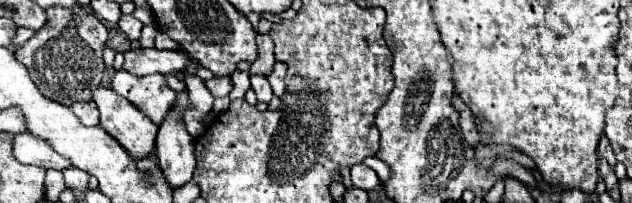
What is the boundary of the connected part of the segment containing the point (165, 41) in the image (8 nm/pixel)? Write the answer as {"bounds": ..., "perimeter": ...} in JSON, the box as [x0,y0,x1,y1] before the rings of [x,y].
{"bounds":[155,31,181,49],"perimeter":[[[159,31],[155,37],[155,49],[181,49],[179,43],[171,41],[171,37],[165,31]]]}

